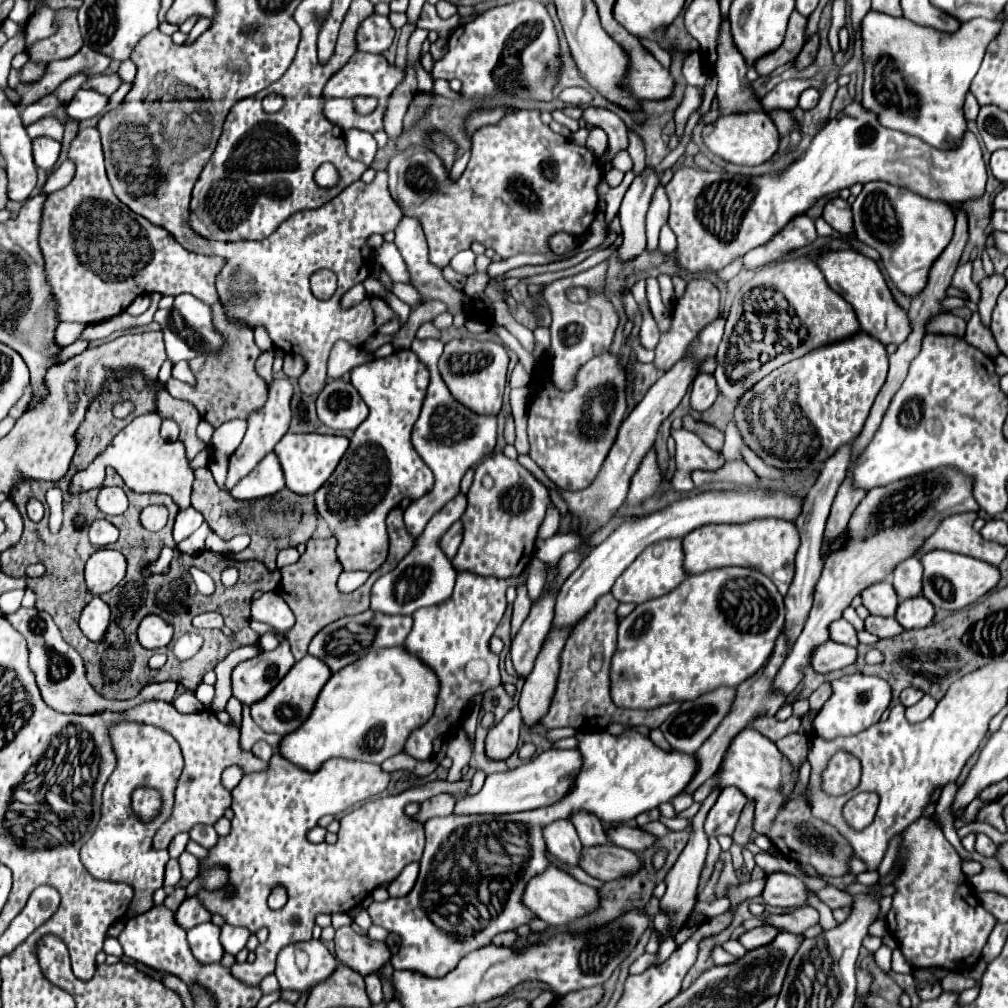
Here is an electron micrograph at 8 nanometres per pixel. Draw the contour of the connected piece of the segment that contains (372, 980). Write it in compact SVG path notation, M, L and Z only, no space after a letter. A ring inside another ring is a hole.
M368 974L366 976L366 994L368 994L372 1004L380 1004L384 1000L382 984L380 984L380 978L376 974Z

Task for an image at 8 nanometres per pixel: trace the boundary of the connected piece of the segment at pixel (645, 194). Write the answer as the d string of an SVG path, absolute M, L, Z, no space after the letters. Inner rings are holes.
M646 168L642 176L634 178L620 206L620 224L624 242L618 250L618 262L626 264L640 256L646 248L646 212L650 198L658 186L658 176L652 168Z

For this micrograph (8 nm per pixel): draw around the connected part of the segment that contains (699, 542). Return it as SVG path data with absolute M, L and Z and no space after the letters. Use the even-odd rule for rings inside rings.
M764 518L748 524L712 524L692 530L682 538L684 548L684 570L686 574L700 574L720 566L746 566L766 574L778 588L780 594L788 592L794 576L794 556L800 546L796 526L786 520Z

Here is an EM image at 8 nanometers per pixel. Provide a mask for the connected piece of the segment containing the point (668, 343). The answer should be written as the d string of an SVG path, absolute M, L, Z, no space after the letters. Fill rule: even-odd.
M692 278L686 288L686 294L674 306L670 332L660 336L660 344L656 346L654 364L658 368L672 368L672 364L676 364L676 360L680 360L680 356L684 356L684 352L688 352L688 344L692 344L692 340L696 340L696 332L700 332L700 328L704 328L704 324L710 324L718 316L718 310L720 310L718 288L704 278L698 278L698 280Z

